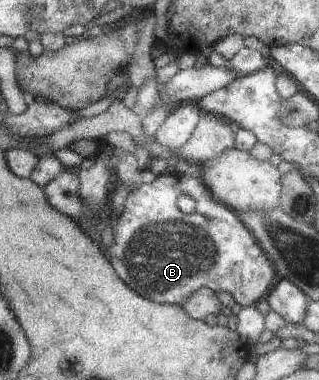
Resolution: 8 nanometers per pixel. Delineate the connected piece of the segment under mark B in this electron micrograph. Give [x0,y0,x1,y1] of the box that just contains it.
[102,173,277,306]

